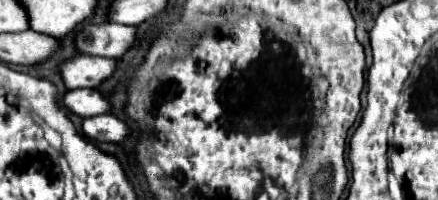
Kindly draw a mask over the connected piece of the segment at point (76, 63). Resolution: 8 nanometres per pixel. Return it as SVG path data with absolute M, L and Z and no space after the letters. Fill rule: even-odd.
M76 55L60 63L58 71L66 85L66 89L78 87L98 87L104 79L114 73L114 59L108 57L90 57L90 55Z

